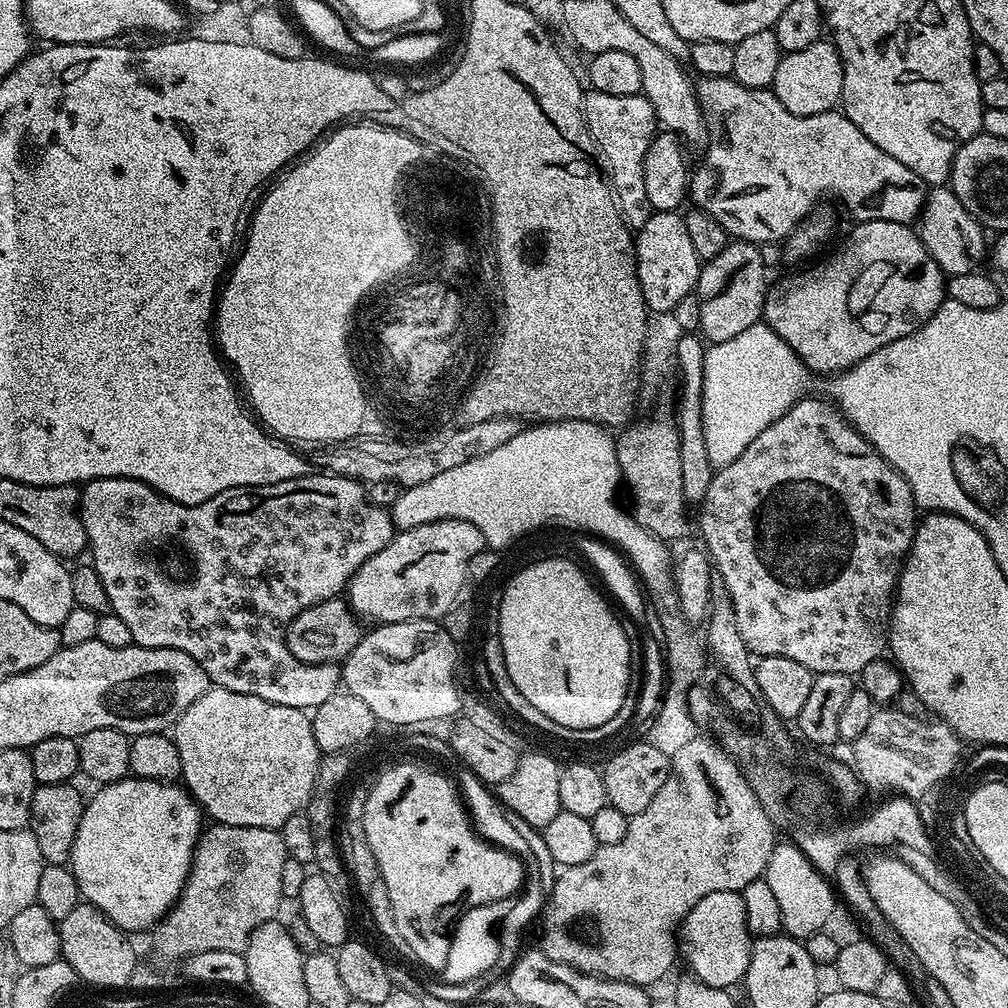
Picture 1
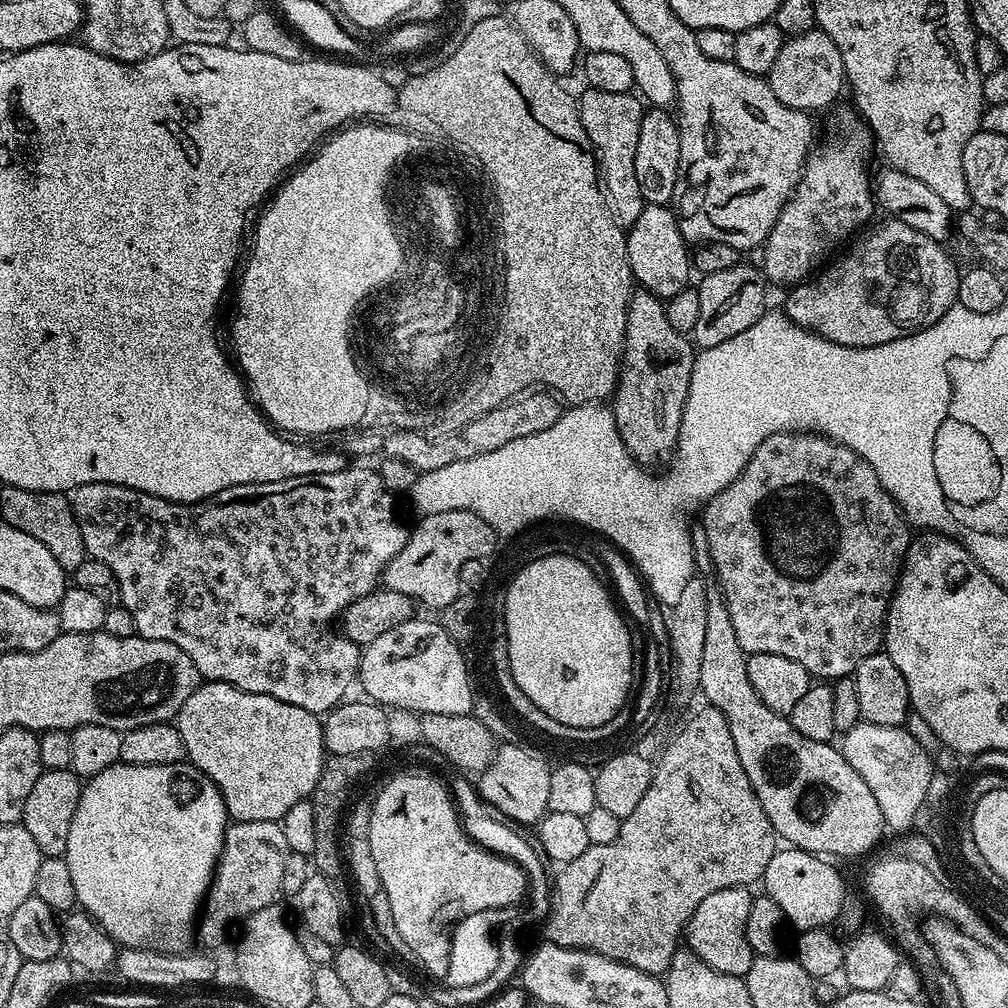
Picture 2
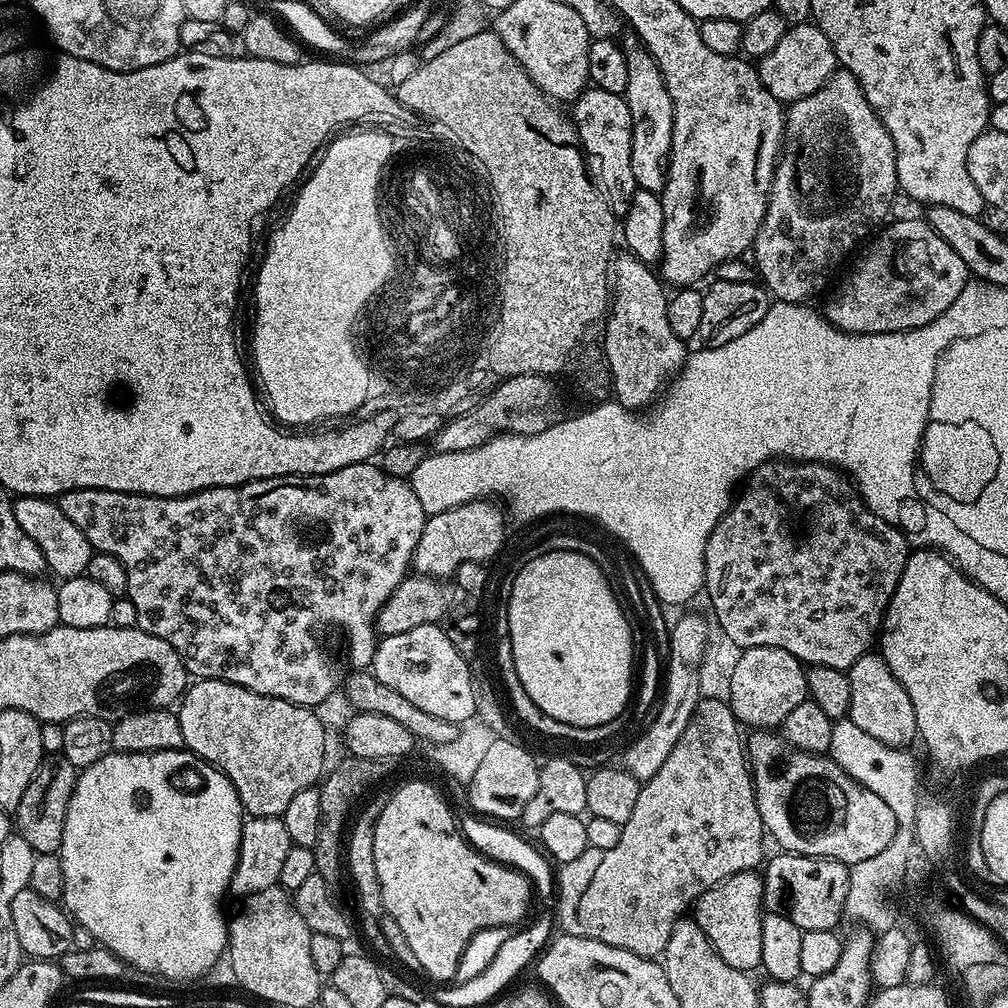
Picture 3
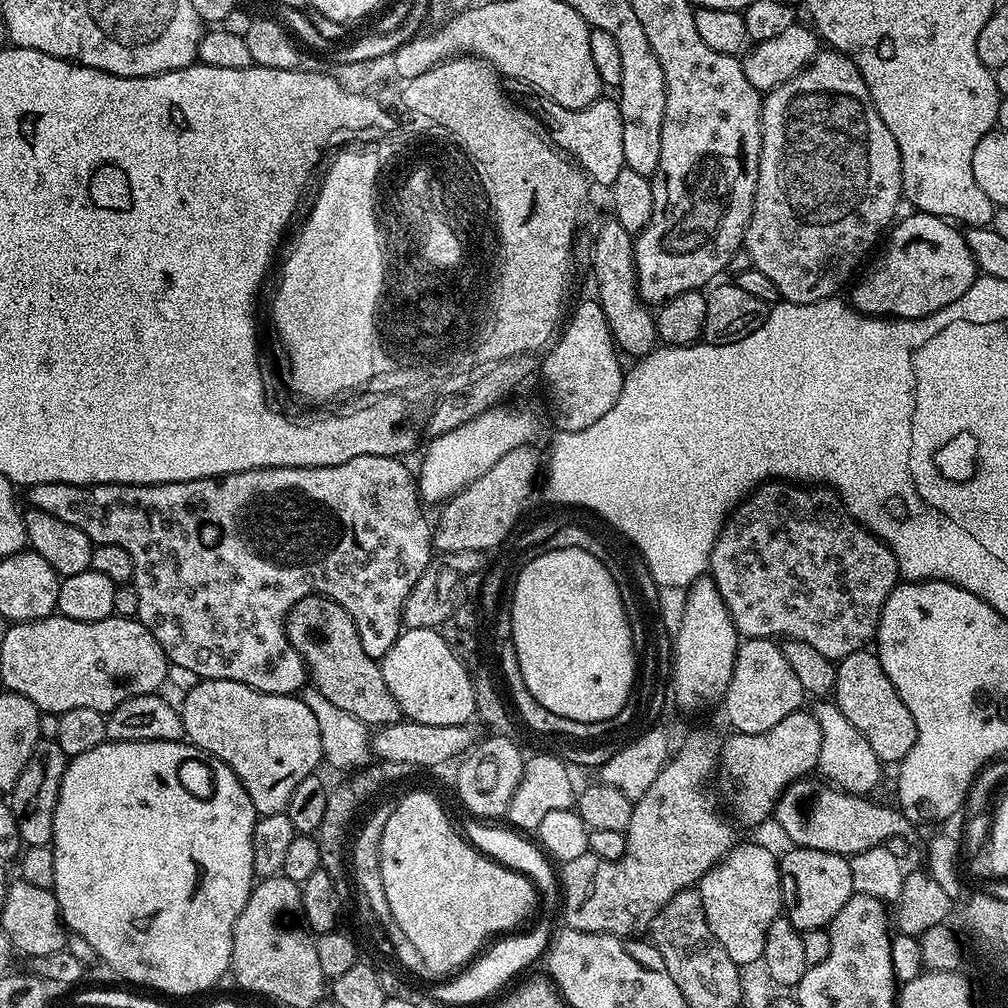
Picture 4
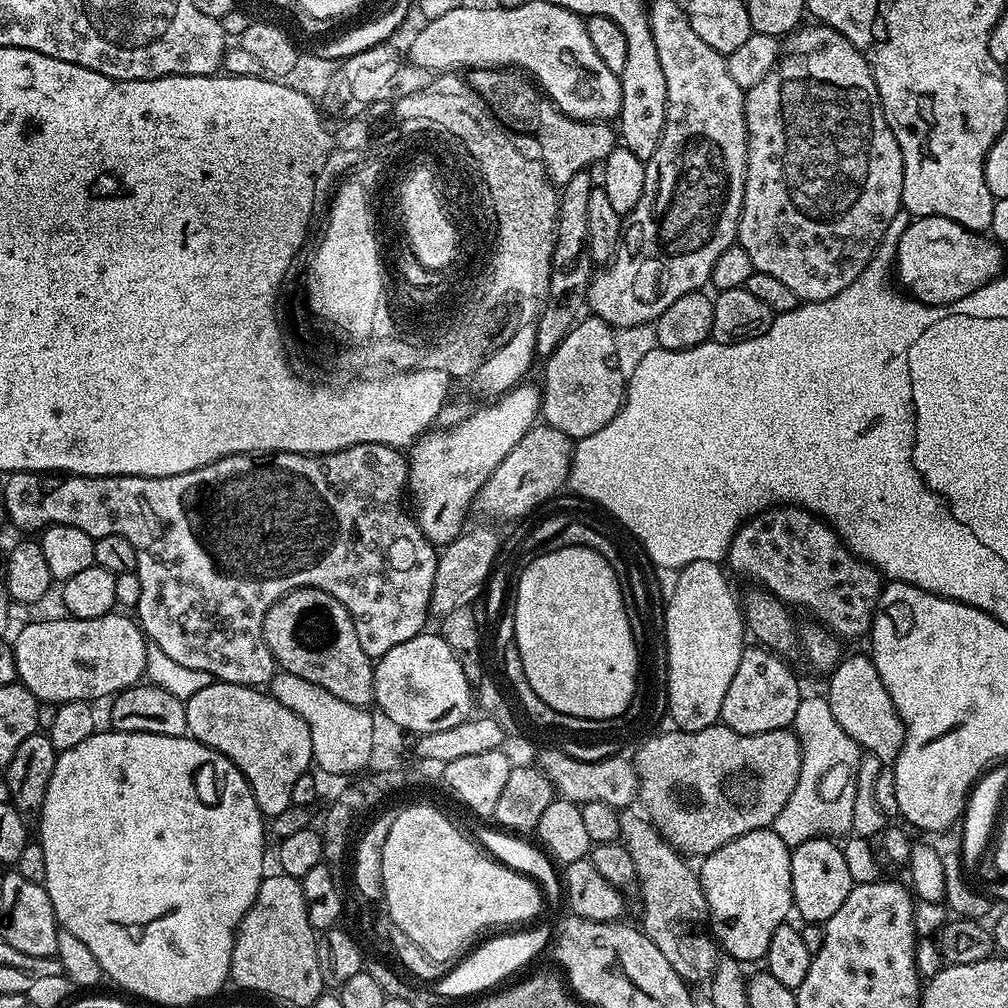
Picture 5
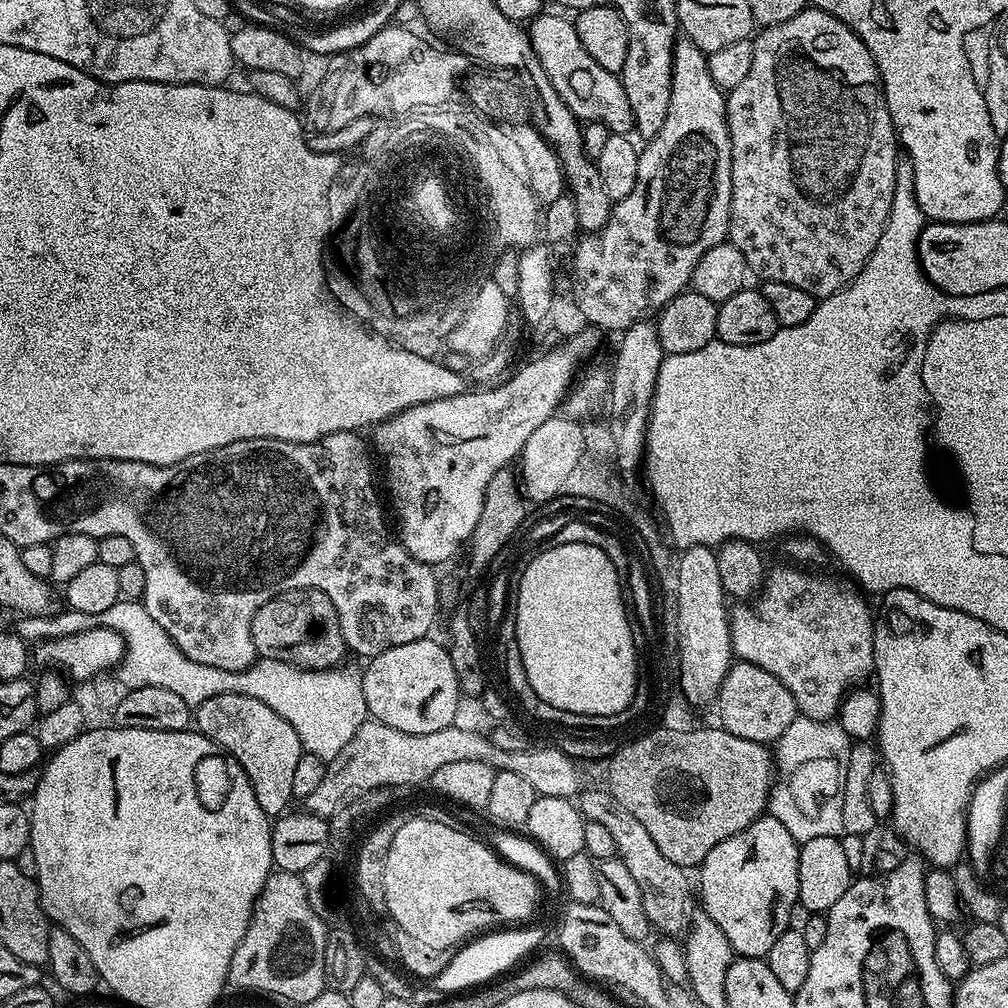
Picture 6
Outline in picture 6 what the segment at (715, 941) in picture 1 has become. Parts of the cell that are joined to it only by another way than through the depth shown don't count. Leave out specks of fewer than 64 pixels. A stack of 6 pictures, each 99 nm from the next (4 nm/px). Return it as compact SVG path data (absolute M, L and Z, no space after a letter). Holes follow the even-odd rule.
M765 814L746 826L746 830L718 842L718 846L714 846L714 850L706 854L703 864L699 865L698 900L704 903L701 904L702 911L718 922L718 930L726 934L726 942L730 942L737 957L767 957L770 946L774 946L774 942L778 942L778 938L789 931L792 907L795 909L798 904L799 857L800 844L797 840L778 818Z

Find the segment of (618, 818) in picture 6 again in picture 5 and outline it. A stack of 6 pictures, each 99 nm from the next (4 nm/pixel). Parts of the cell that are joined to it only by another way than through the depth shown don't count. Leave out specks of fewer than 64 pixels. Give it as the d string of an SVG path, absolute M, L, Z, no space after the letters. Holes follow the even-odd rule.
M620 812L620 840L630 850L630 858L634 858L638 893L644 899L642 931L662 950L666 962L674 966L685 982L700 986L703 980L711 981L718 959L718 945L710 931L708 903L700 877L697 869L691 868L689 861L656 831L652 821L637 812Z

